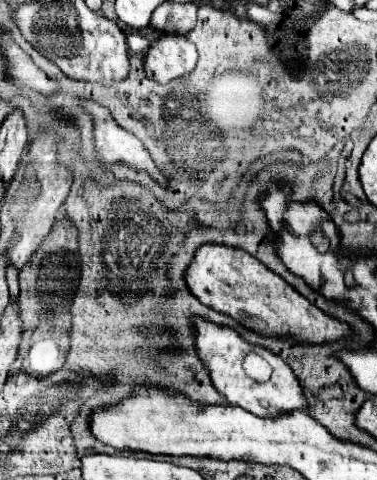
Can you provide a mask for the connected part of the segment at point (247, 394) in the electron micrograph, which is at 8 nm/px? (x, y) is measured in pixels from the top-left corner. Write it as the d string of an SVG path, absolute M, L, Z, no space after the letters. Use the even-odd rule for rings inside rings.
M199 317L195 321L195 327L197 327L199 357L209 371L213 385L229 401L229 405L237 405L237 407L241 407L241 409L257 415L257 417L265 417L265 419L277 419L277 417L289 415L293 411L309 409L309 401L307 401L307 397L299 385L299 379L293 375L291 367L281 357L269 353L267 349L249 345L245 339L241 339L241 335L237 331L233 331L229 327L221 327L221 325L215 325L211 321L203 321ZM251 351L261 355L265 361L269 361L269 365L273 369L273 375L269 381L261 383L261 381L255 381L255 379L245 375L243 359Z

